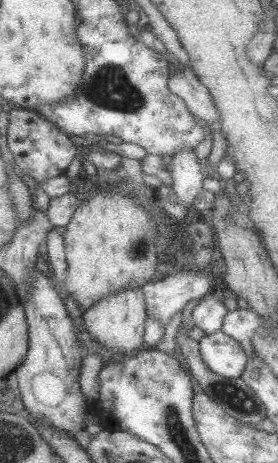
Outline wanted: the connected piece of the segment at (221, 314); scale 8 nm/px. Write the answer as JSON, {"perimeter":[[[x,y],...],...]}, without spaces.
{"perimeter":[[[219,289],[209,292],[199,301],[192,316],[196,328],[200,327],[206,335],[223,331],[227,315],[230,311],[225,306],[224,298]]]}

